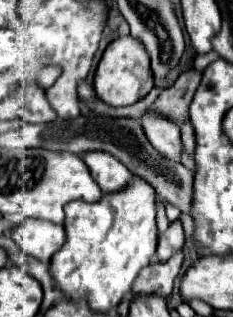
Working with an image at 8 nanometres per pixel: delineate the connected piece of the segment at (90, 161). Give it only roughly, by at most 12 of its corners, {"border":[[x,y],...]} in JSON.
{"border":[[84,154],[104,194],[120,192],[134,174],[112,154]]}

